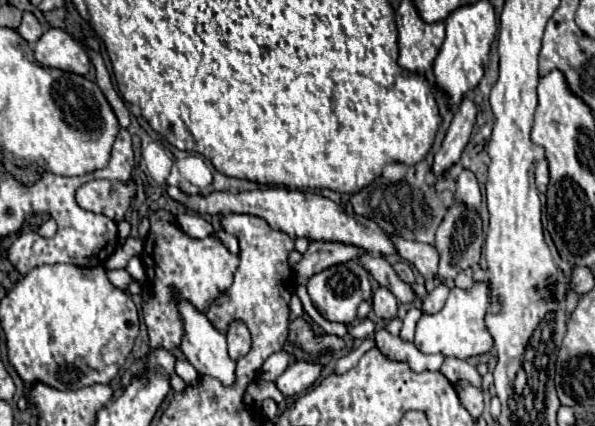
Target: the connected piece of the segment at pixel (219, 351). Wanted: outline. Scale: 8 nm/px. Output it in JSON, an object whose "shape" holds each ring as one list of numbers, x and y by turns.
{"shape":[[176,295,176,301,178,301,178,309,180,309,180,315,184,319,184,329,186,329,184,339,182,339,182,347,180,347,182,353,186,355,186,359,196,367,196,371,200,371,200,375,214,377,224,387,234,385,234,381,236,381,236,361,232,361,228,351,226,351,226,337,218,329,212,327,212,323,206,319,206,315,202,315,190,303,186,303,186,299,180,299]]}

